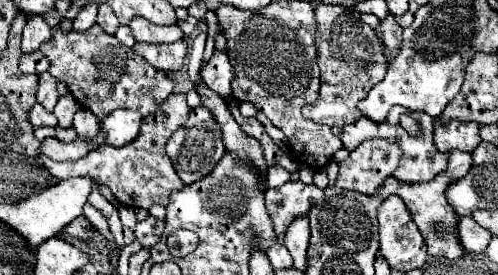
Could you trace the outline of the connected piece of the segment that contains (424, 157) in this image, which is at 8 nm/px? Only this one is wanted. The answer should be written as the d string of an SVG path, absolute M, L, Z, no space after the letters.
M416 116L422 124L422 136L412 138L404 128L398 126L398 144L402 148L402 162L394 170L394 178L402 182L430 182L438 174L442 174L448 166L448 154L438 152L434 148L432 130L434 130L434 118L432 116Z

